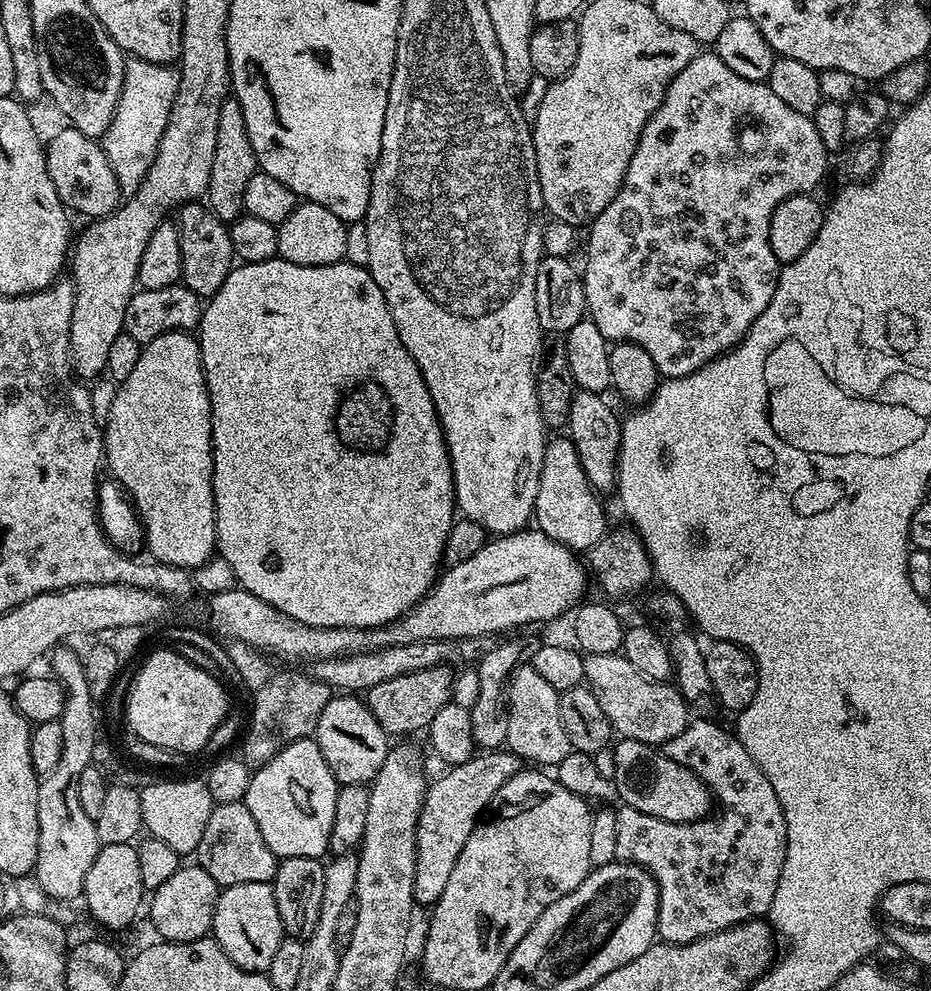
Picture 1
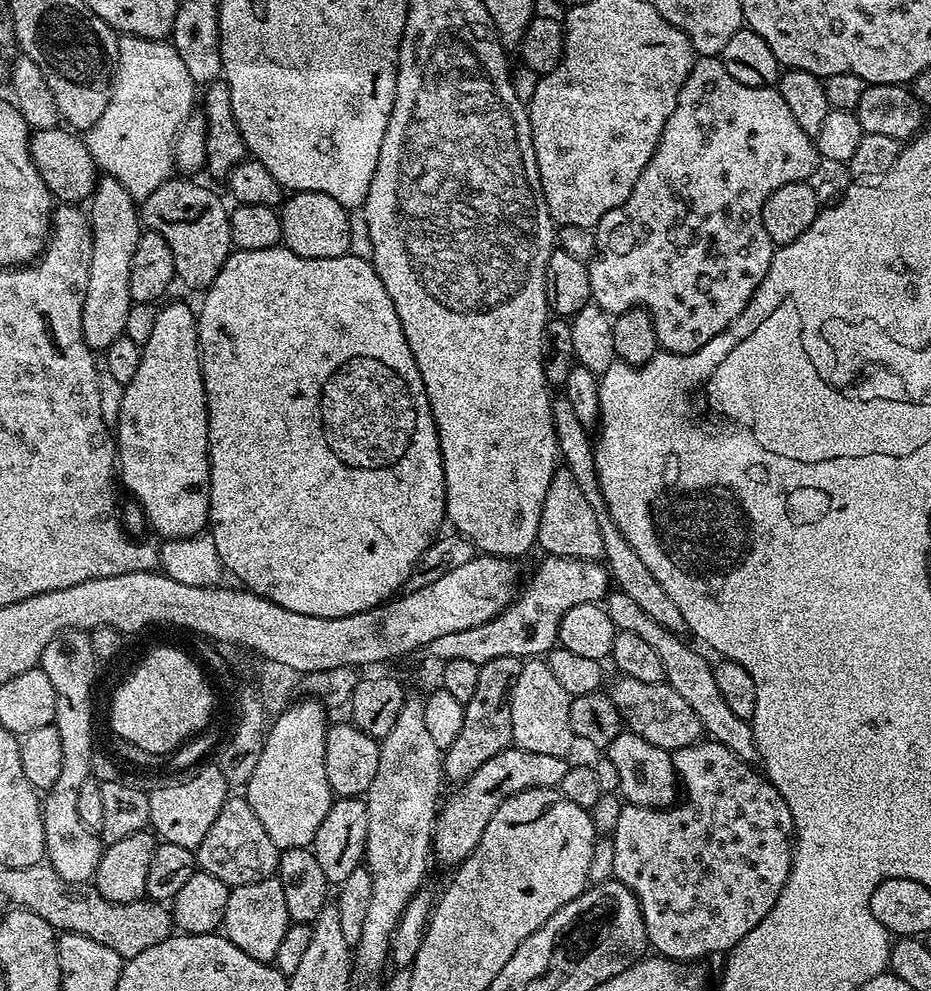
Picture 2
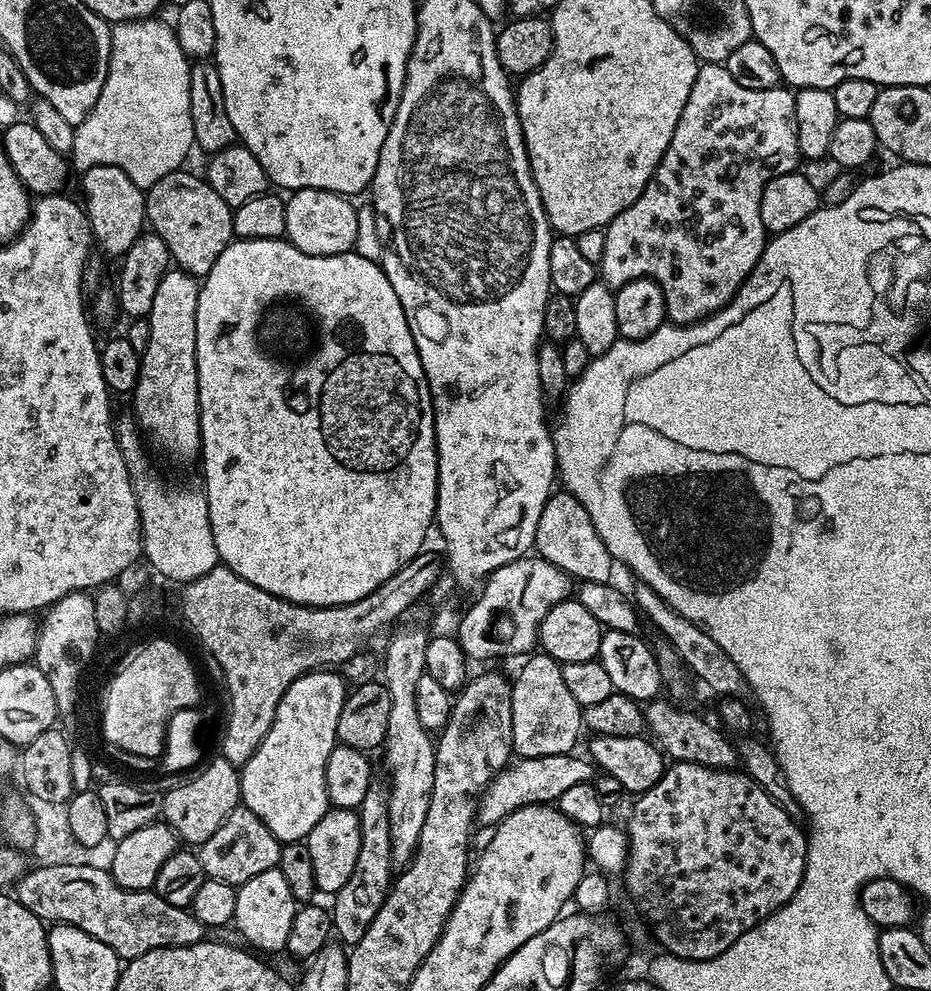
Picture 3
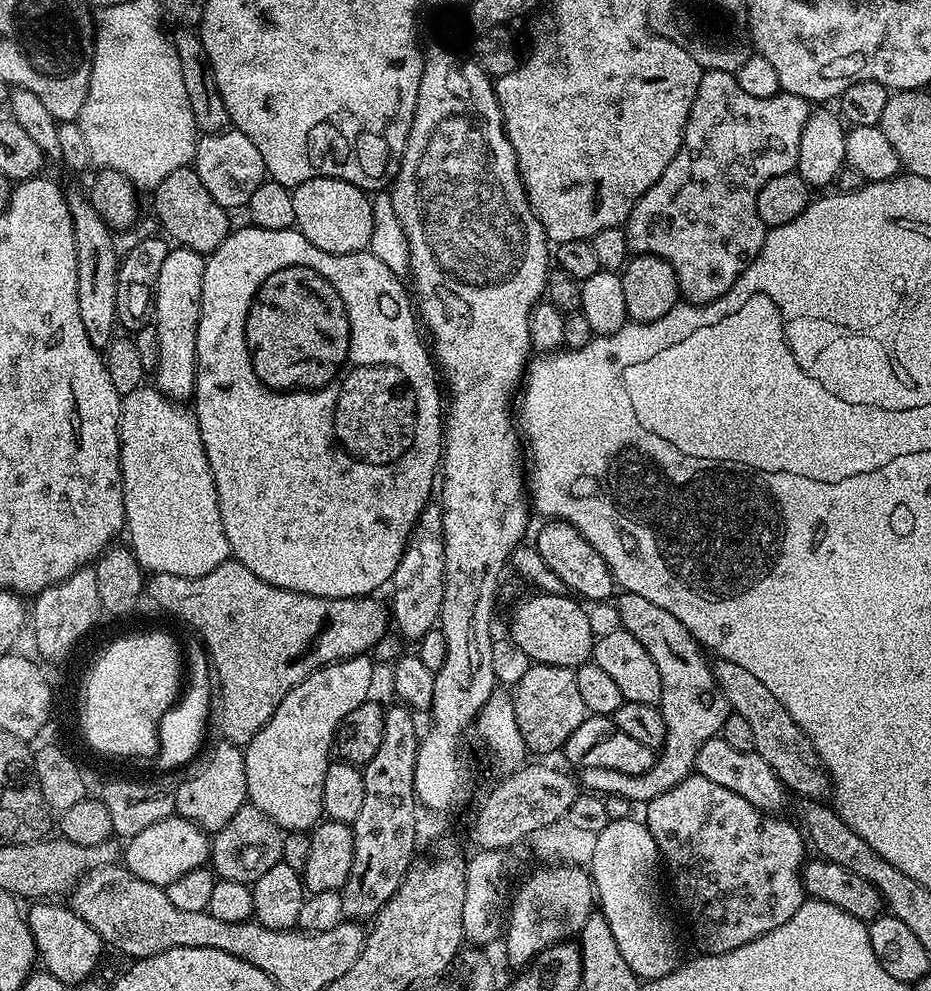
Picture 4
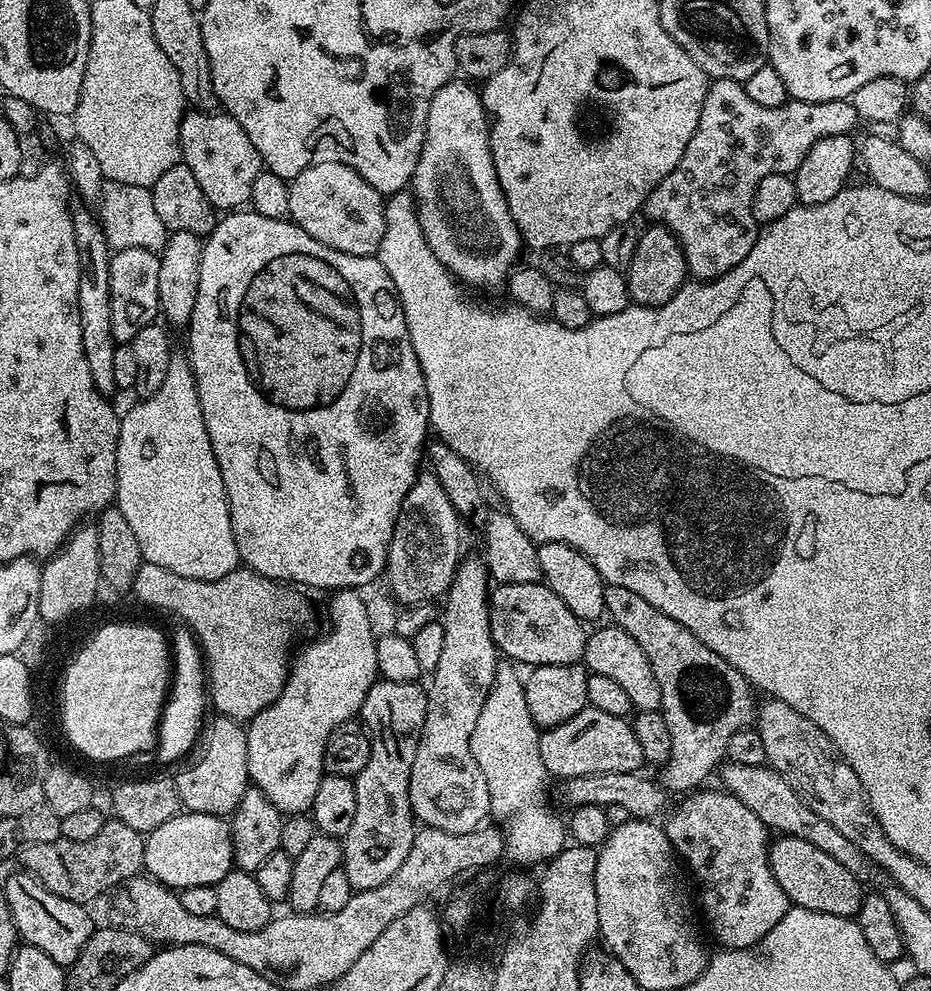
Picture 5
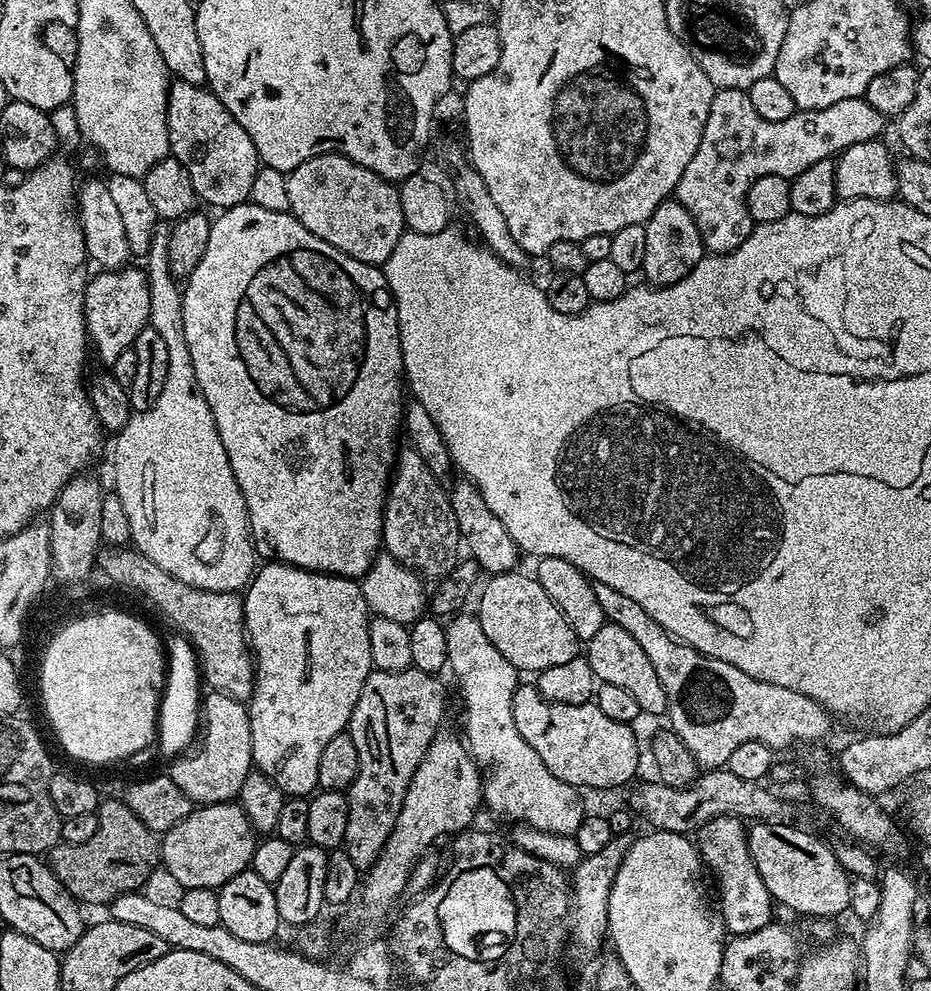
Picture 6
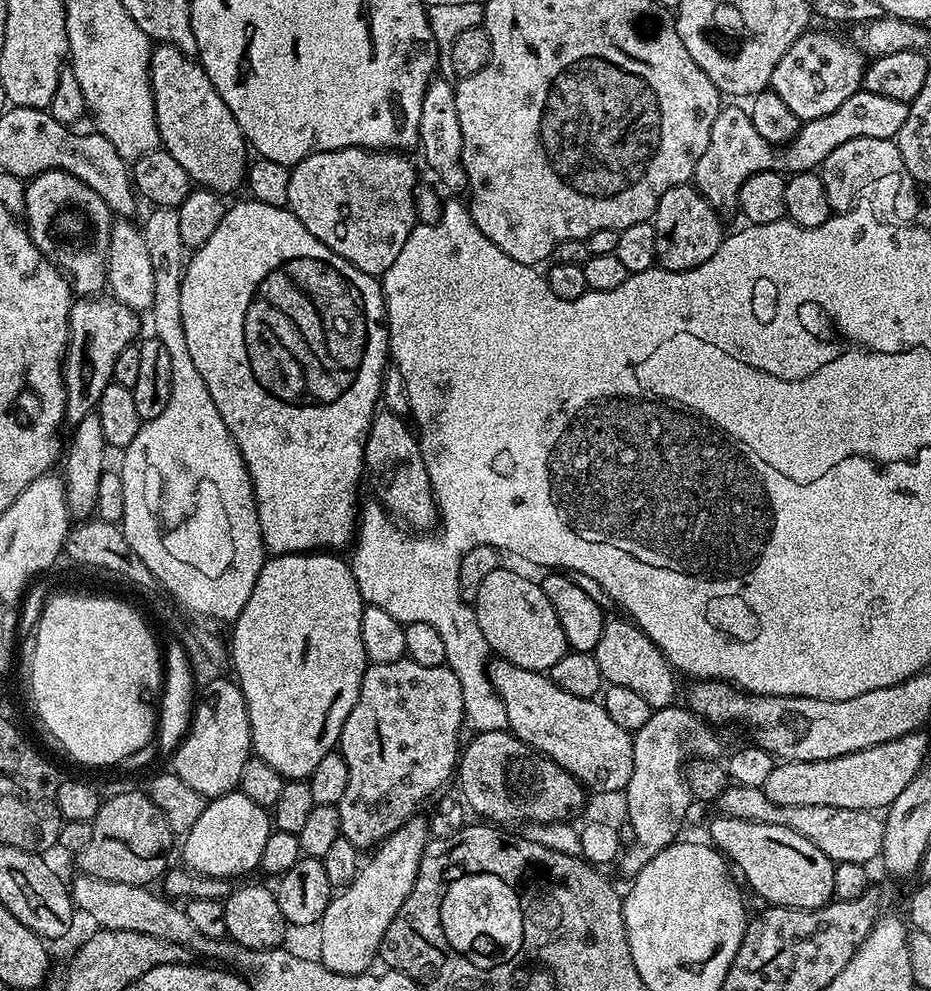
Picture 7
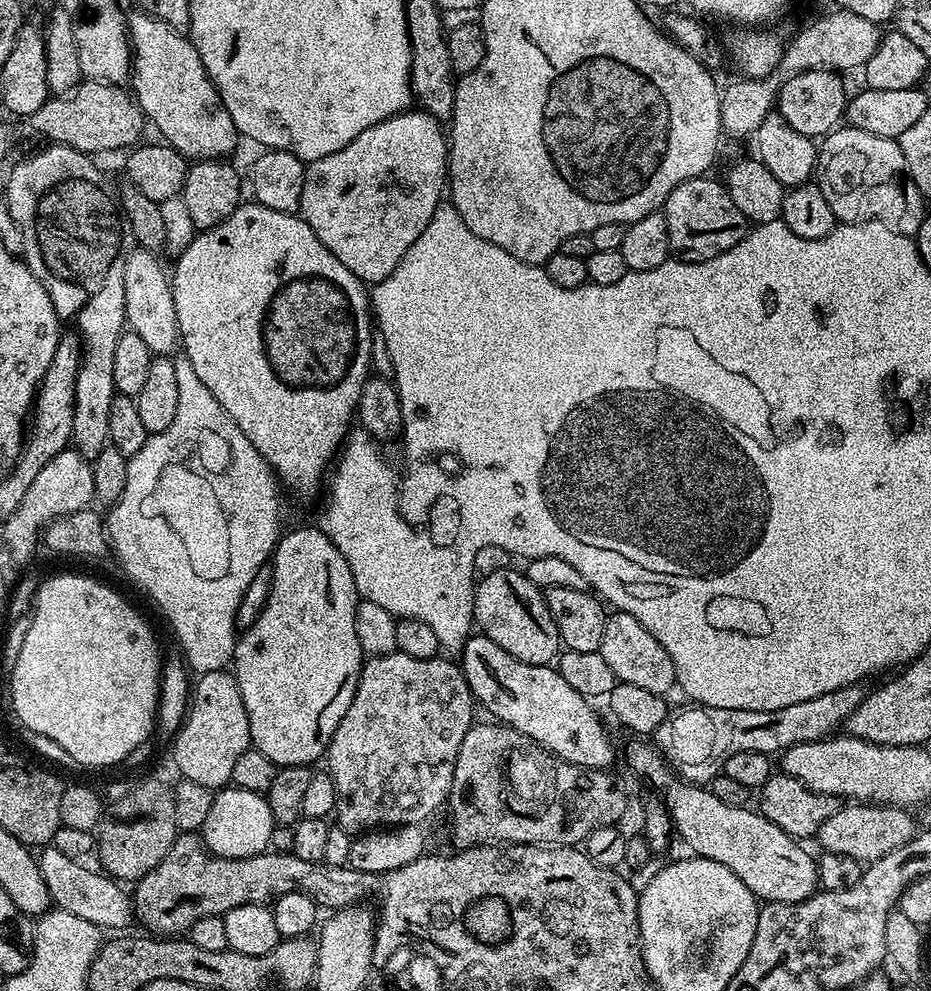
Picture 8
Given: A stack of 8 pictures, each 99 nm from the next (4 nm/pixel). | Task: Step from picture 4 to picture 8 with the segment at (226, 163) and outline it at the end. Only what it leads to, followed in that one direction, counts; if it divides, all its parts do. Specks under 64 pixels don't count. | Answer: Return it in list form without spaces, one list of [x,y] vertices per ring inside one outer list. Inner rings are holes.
[[[132,10],[127,13],[126,19],[128,38],[132,46],[130,88],[136,103],[144,111],[147,123],[151,127],[153,124],[164,135],[161,136],[163,143],[181,152],[189,161],[231,157],[231,152],[236,148],[236,140],[238,141],[234,118],[230,118],[230,110],[226,110],[208,71],[202,66],[202,58],[198,58],[198,50],[191,39],[181,29],[172,28],[148,12]]]

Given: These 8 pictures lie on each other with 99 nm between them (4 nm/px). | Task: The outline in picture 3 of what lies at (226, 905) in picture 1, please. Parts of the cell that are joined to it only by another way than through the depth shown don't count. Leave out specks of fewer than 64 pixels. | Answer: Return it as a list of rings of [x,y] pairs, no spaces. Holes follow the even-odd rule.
[[[277,866],[262,870],[262,874],[257,874],[255,878],[250,878],[250,882],[236,888],[232,924],[240,931],[241,938],[245,940],[243,943],[249,949],[260,954],[283,953],[288,946],[290,926],[294,922],[297,907],[298,901],[294,894],[290,894],[290,886],[286,883],[286,878],[282,878],[282,870]]]

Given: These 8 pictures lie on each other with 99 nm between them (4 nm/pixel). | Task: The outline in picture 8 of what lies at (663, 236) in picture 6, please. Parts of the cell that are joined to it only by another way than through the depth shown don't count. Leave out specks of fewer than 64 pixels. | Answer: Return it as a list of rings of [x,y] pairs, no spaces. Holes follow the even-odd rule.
[[[711,175],[695,176],[670,190],[663,206],[666,218],[666,234],[670,238],[670,252],[673,257],[689,260],[690,262],[706,262],[710,258],[718,258],[718,254],[726,254],[750,231],[750,221],[744,217],[742,210],[734,206],[727,188],[719,179],[711,180]]]

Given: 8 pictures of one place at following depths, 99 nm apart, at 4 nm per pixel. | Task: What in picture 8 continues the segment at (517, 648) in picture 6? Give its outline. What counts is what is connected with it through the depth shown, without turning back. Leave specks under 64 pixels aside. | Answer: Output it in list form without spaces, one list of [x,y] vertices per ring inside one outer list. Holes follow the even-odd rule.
[[[511,567],[496,573],[480,576],[475,581],[470,596],[470,607],[475,627],[490,642],[502,646],[506,654],[514,654],[518,662],[551,665],[562,651],[558,626],[550,618],[550,610],[544,601],[544,592],[528,580],[523,571],[512,572]]]

